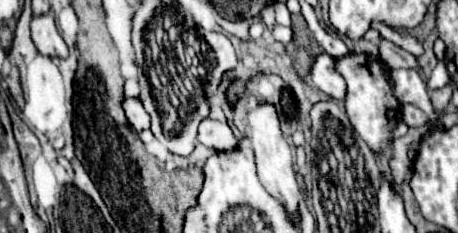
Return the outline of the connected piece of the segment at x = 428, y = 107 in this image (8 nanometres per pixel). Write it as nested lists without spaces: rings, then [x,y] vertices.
[[[395,69],[391,73],[391,83],[393,83],[393,93],[395,97],[405,105],[417,105],[425,111],[431,125],[437,126],[439,123],[438,115],[433,109],[426,84],[423,83],[421,75],[413,69]]]

